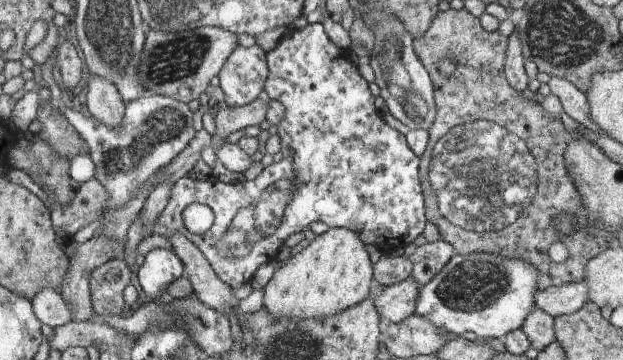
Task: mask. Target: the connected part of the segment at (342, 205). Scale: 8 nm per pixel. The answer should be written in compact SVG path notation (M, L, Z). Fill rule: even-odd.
M309 23L302 30L295 30L285 34L285 36L279 40L277 47L269 52L268 62L271 75L264 84L263 93L267 99L279 101L285 110L278 122L279 128L277 135L280 138L280 154L276 162L265 168L254 180L247 180L234 185L220 182L213 176L208 179L194 179L189 176L180 177L177 182L172 184L168 203L164 206L163 212L158 216L155 234L161 234L167 239L173 233L181 233L183 236L186 236L207 256L210 265L219 275L219 278L232 288L251 282L253 272L255 272L259 266L263 266L263 264L267 264L267 262L273 260L279 247L285 244L291 234L305 230L311 222L321 221L325 222L329 227L352 230L359 234L360 239L365 241L365 244L374 244L375 246L379 246L379 248L383 248L383 246L395 248L395 246L399 246L399 240L401 240L401 246L411 244L411 242L425 230L425 227L427 227L427 222L425 222L426 210L423 210L423 192L421 192L421 182L419 182L419 176L417 175L419 170L419 158L417 158L416 154L413 154L412 149L409 148L408 142L405 142L405 136L399 134L399 131L389 128L389 126L383 122L383 118L377 114L375 98L373 98L373 94L369 92L367 80L365 80L365 78L357 72L357 68L345 58L343 50L337 48L337 46L331 42L322 24L319 23ZM193 203L207 205L214 212L214 223L211 225L211 228L202 235L189 232L182 219L183 211Z

